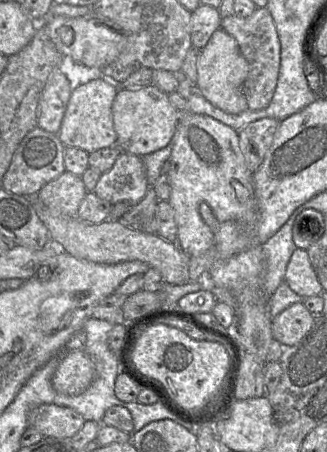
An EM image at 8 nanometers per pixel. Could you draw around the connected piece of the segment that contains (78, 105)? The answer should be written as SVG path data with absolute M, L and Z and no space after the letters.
M103 77L93 79L72 90L57 136L64 146L78 147L88 154L117 145L117 134L113 125L112 105L120 86L115 86Z

